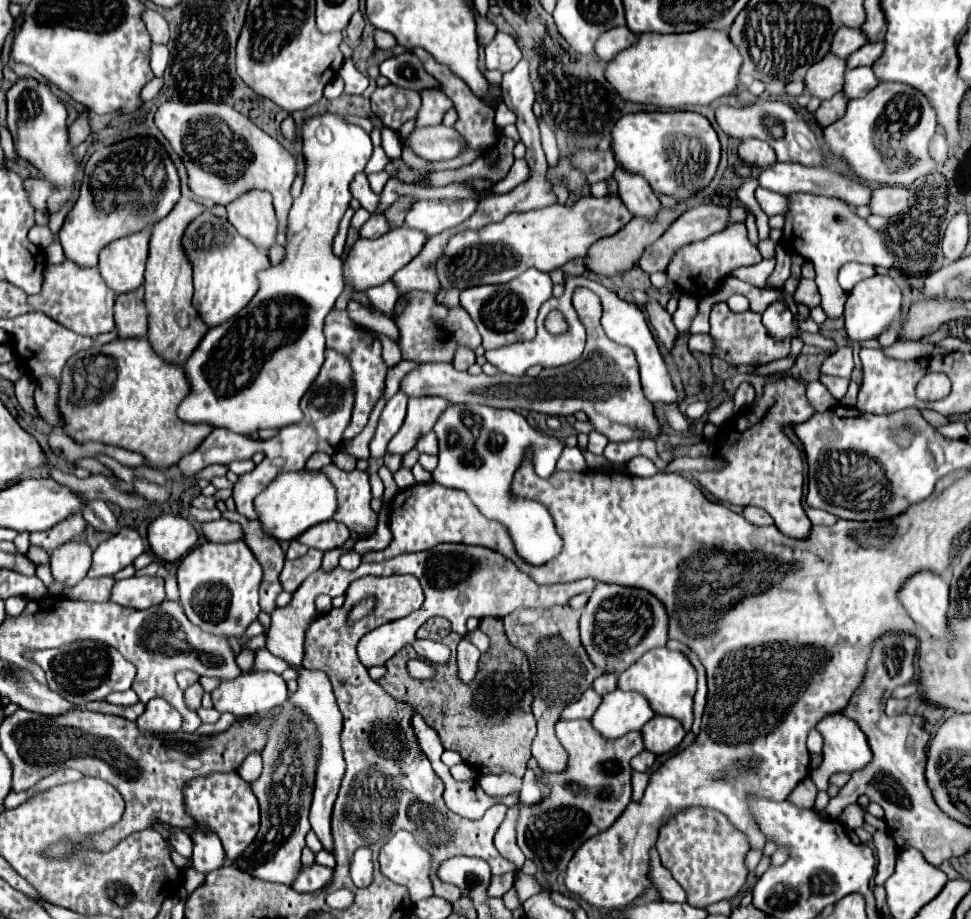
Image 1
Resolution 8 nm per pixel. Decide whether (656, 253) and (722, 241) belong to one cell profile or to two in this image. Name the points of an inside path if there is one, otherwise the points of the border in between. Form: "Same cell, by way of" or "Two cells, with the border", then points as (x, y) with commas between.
Two cells, with the border (666, 271), (671, 260), (674, 259), (675, 254), (681, 248), (706, 240), (709, 236), (724, 230), (729, 224)

